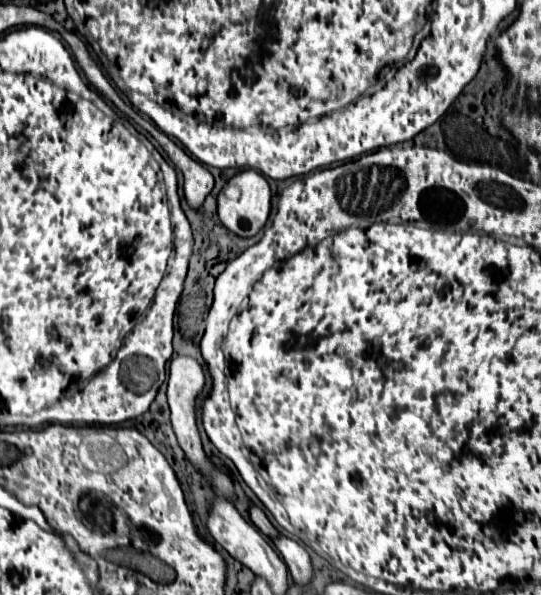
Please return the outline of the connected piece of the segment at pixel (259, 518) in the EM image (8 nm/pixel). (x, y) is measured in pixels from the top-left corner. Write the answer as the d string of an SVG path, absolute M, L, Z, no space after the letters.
M249 502L249 516L251 516L251 522L253 522L265 536L273 538L275 534L279 534L279 532L273 528L273 524L267 520L267 516L263 514L263 510L257 508L257 506L251 504L251 502Z

